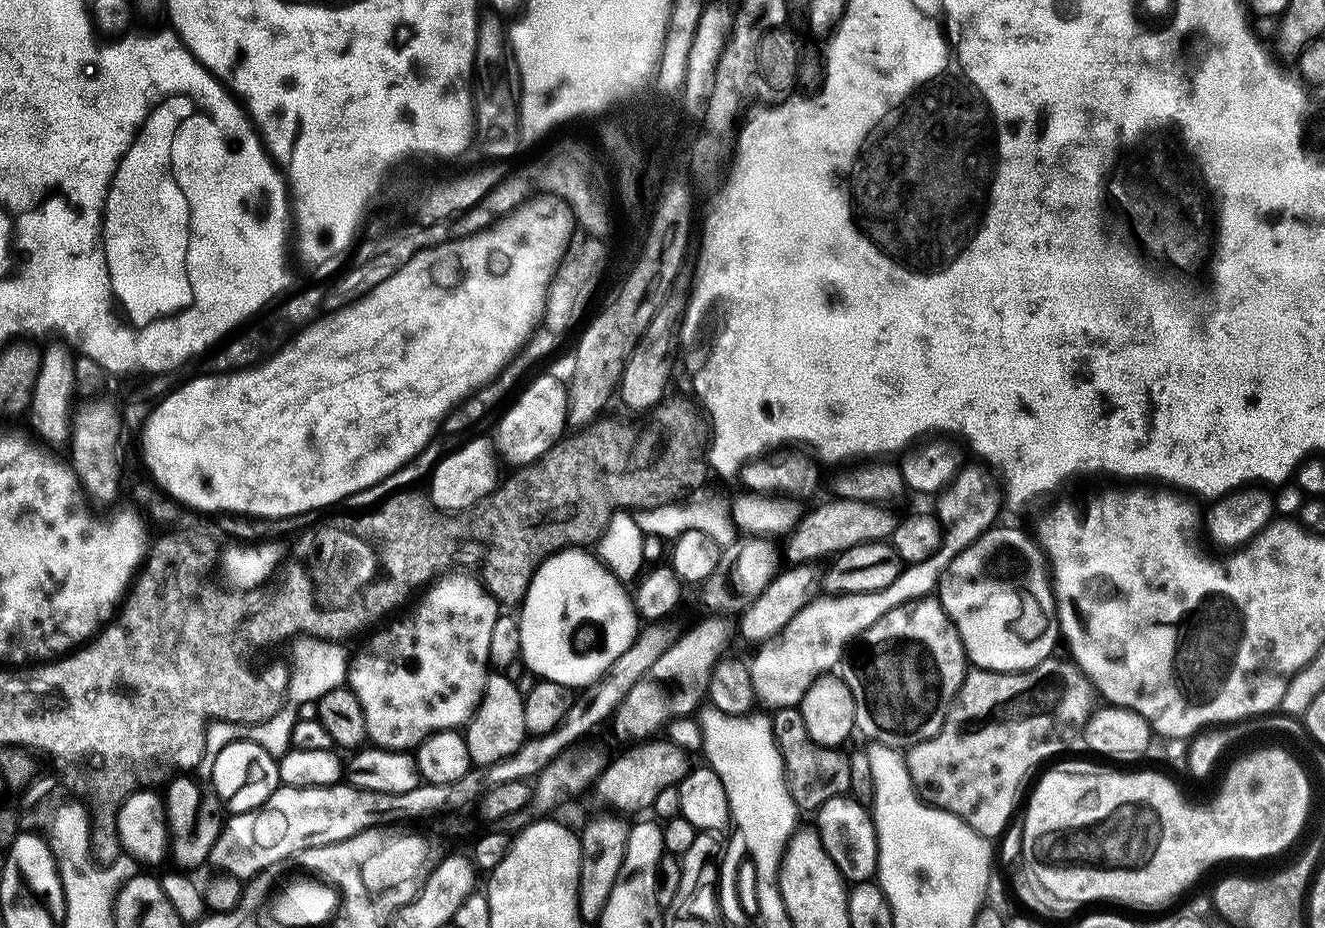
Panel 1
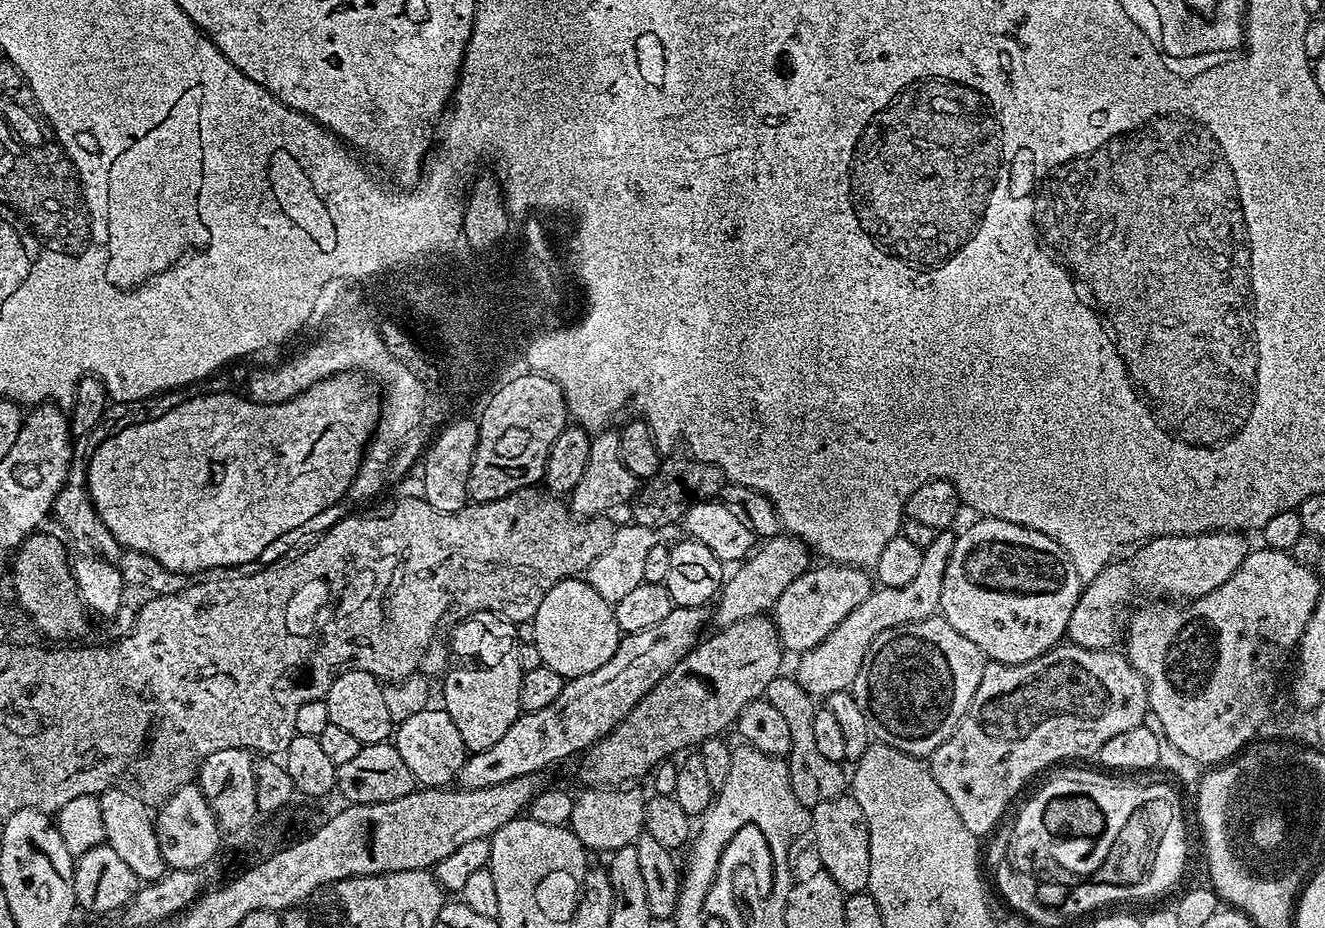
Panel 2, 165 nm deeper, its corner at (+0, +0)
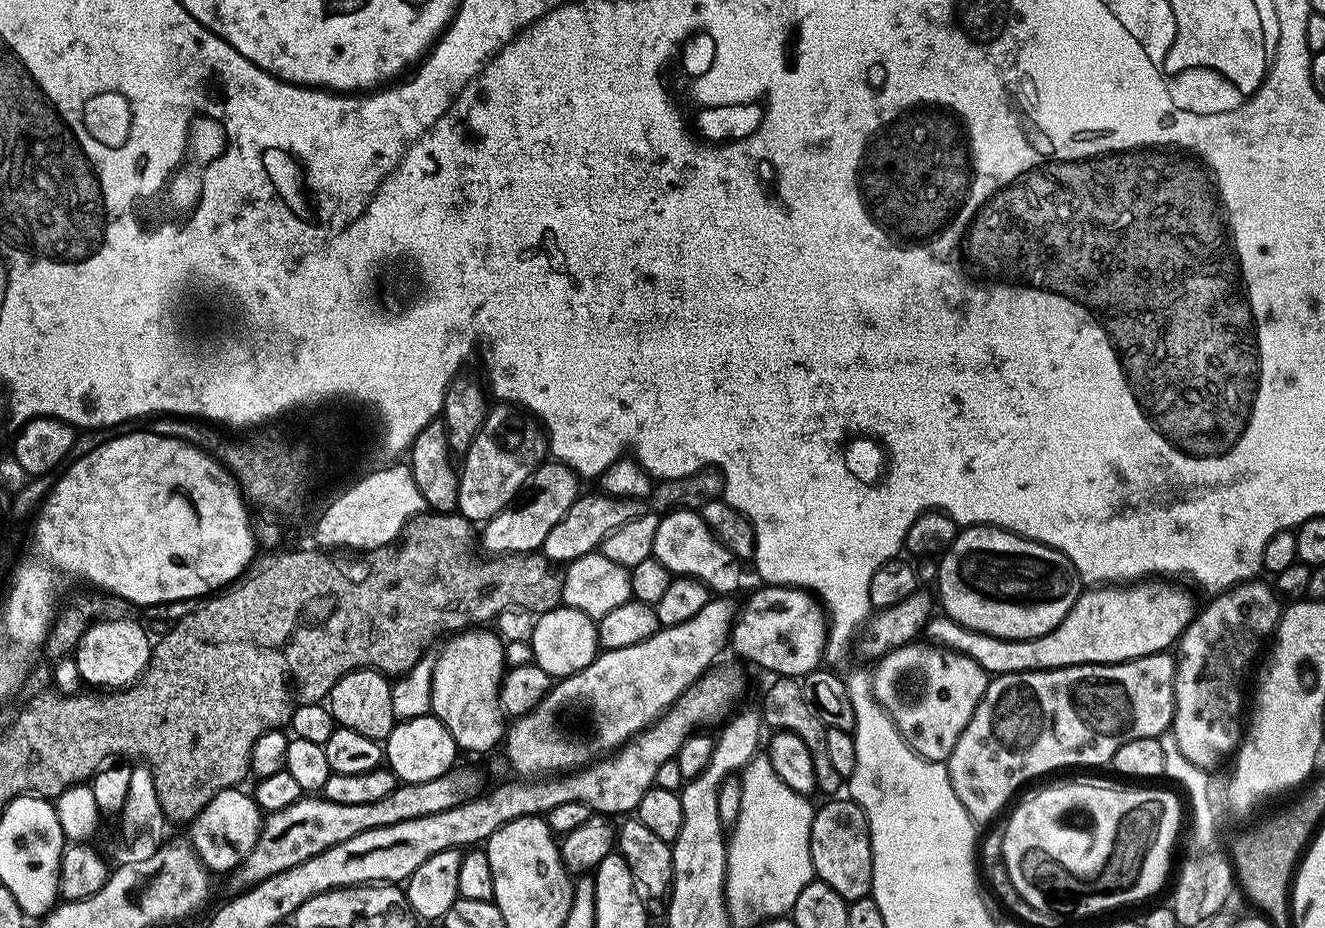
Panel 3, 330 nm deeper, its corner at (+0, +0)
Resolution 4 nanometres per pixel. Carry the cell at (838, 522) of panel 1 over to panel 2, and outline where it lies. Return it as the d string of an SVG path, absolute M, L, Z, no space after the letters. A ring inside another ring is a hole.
M791 534L771 537L765 539L761 544L764 545L761 548L759 545L737 567L741 568L733 576L731 573L725 579L724 587L718 593L718 599L714 604L714 620L717 620L717 625L720 628L728 628L734 622L775 609L776 599L782 594L782 590L786 590L786 586L790 586L790 582L794 582L794 578L798 578L810 567L810 561L808 561L809 546Z

